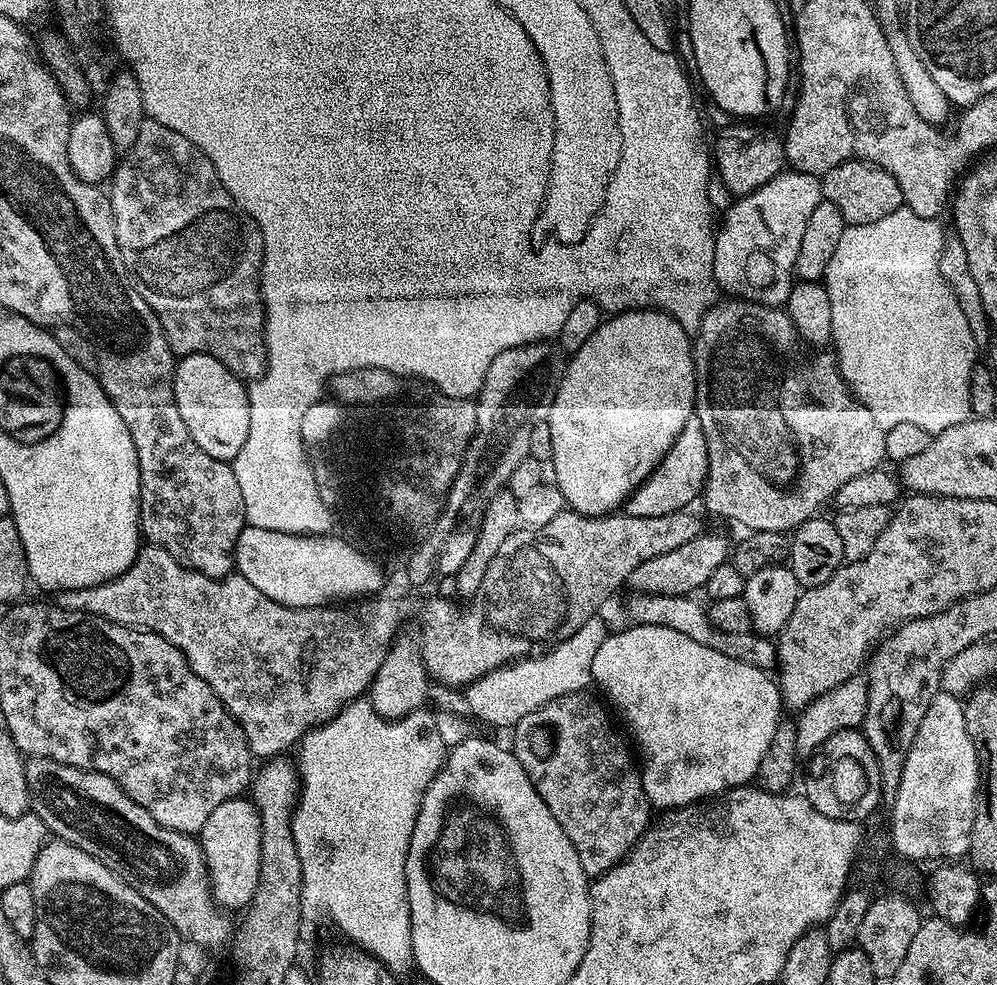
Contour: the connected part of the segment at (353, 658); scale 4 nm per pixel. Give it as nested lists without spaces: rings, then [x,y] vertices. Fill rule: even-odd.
[[[145,543],[141,547],[130,570],[126,570],[118,578],[82,590],[57,592],[54,596],[54,603],[57,608],[64,608],[68,612],[89,612],[127,628],[142,628],[146,632],[157,632],[166,642],[173,644],[184,655],[186,662],[194,670],[194,674],[198,674],[198,678],[202,678],[202,682],[206,682],[206,686],[210,686],[210,690],[214,690],[214,694],[218,694],[218,698],[224,703],[228,713],[235,718],[240,729],[246,734],[248,748],[256,758],[276,758],[287,753],[284,752],[287,748],[295,749],[299,745],[300,739],[311,728],[318,728],[328,720],[333,720],[351,700],[361,699],[371,689],[372,679],[378,674],[378,666],[382,666],[386,654],[392,649],[393,640],[401,631],[400,608],[392,600],[380,600],[377,604],[356,602],[351,606],[291,608],[282,602],[274,602],[274,598],[266,598],[266,594],[262,594],[262,590],[256,589],[251,582],[246,582],[246,578],[242,575],[229,574],[215,580],[201,572],[191,572],[189,568],[182,567],[177,560],[170,558],[170,554],[166,554],[166,550],[162,550],[157,544],[149,543]]]

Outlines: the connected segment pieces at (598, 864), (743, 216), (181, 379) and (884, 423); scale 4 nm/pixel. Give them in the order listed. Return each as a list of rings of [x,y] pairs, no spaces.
[[[575,692],[526,714],[514,728],[517,744],[514,751],[530,782],[538,794],[542,794],[542,802],[550,806],[550,814],[558,818],[558,826],[566,830],[566,838],[574,842],[582,870],[589,878],[595,878],[610,871],[636,847],[650,827],[650,805],[640,781],[640,768],[634,763],[633,753],[631,756],[627,746],[620,741],[608,717],[609,709],[588,695]]]
[[[785,170],[780,172],[774,178],[770,178],[770,182],[766,182],[766,186],[762,186],[758,190],[754,190],[750,194],[739,197],[733,203],[732,207],[723,213],[722,219],[719,221],[718,227],[715,229],[716,245],[714,246],[714,274],[717,289],[721,293],[727,294],[729,297],[737,300],[749,300],[755,304],[765,304],[771,308],[778,308],[788,303],[788,295],[794,283],[794,273],[796,270],[796,259],[798,258],[798,250],[802,246],[802,234],[806,234],[806,226],[817,215],[816,207],[822,204],[822,180],[821,177],[811,176],[805,172],[797,172],[795,170]]]
[[[190,354],[175,361],[172,389],[190,438],[210,458],[232,461],[246,446],[246,434],[250,434],[250,398],[245,381],[226,370],[218,358],[210,358],[210,354]]]
[[[903,207],[894,210],[894,214],[886,214],[886,218],[878,218],[878,222],[848,224],[841,227],[838,250],[834,250],[830,266],[824,268],[822,283],[826,294],[830,294],[831,343],[836,344],[834,355],[840,365],[840,372],[857,400],[863,402],[870,414],[874,414],[874,422],[878,422],[878,426],[885,430],[898,426],[898,422],[911,422],[921,430],[935,434],[973,419],[970,406],[970,374],[978,362],[976,336],[972,333],[972,324],[968,321],[955,290],[948,285],[948,280],[940,269],[940,263],[944,260],[944,232],[940,229],[940,223],[939,219],[918,218],[914,210]]]

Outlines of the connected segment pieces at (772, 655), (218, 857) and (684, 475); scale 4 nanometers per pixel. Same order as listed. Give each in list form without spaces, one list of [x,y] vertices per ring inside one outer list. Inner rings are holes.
[[[638,592],[629,597],[628,616],[632,624],[667,626],[670,630],[678,630],[678,634],[686,634],[686,638],[699,642],[701,646],[710,646],[710,650],[718,650],[718,654],[726,654],[726,658],[746,662],[746,666],[758,666],[765,670],[777,667],[775,639],[761,636],[753,631],[746,634],[726,634],[726,630],[712,627],[705,605],[703,603],[700,605],[691,595],[671,596]]]
[[[248,798],[222,802],[222,806],[217,806],[214,814],[206,818],[206,826],[202,826],[198,839],[216,903],[225,910],[247,909],[254,898],[254,890],[258,890],[262,870],[262,818],[256,805]]]
[[[692,415],[682,426],[682,434],[670,446],[666,458],[633,490],[626,501],[627,515],[638,518],[658,518],[662,514],[685,511],[688,504],[697,503],[704,491],[704,479],[708,473],[708,451],[706,450],[706,434],[702,434],[702,422]]]

